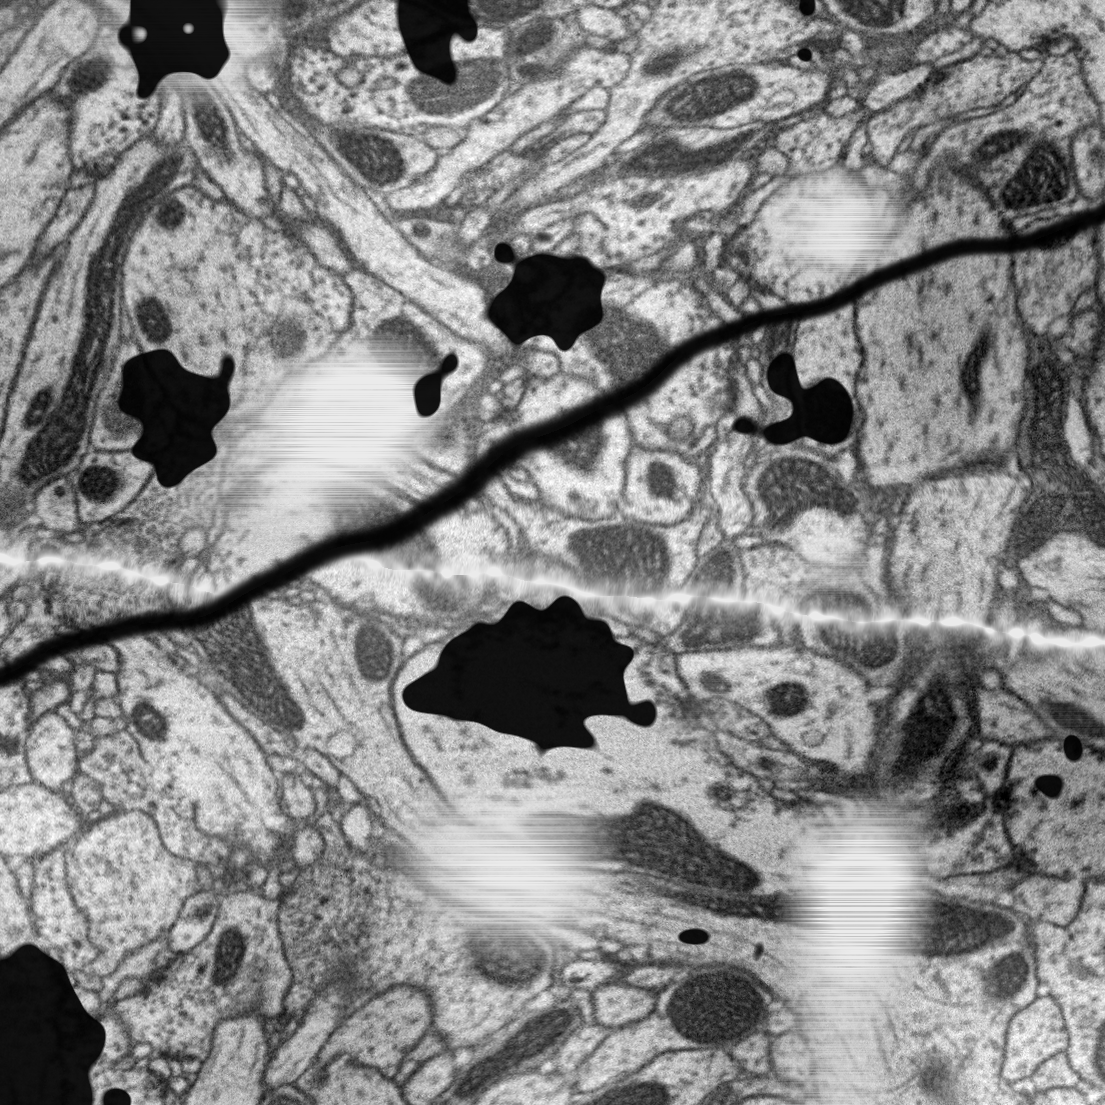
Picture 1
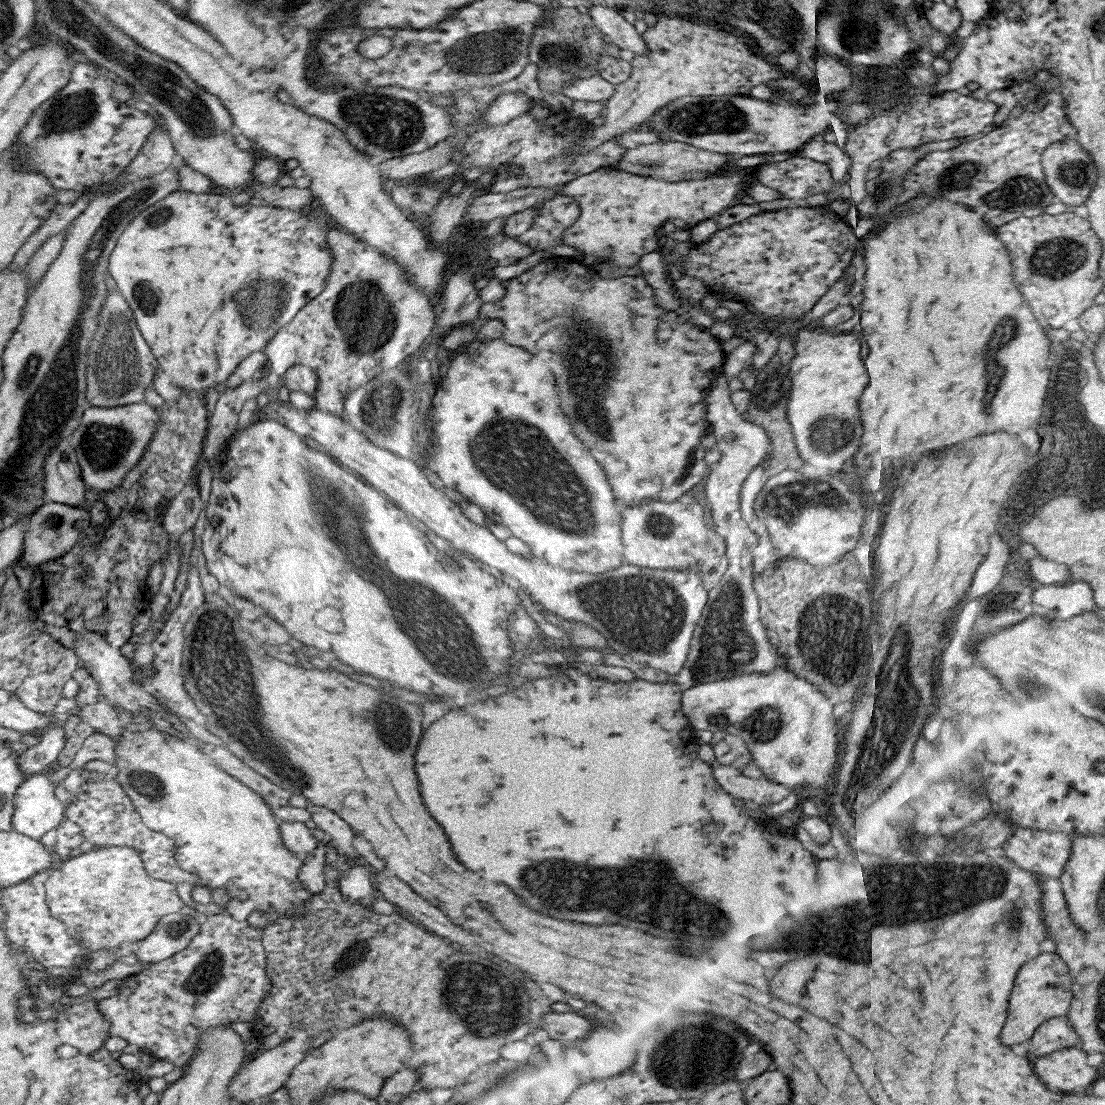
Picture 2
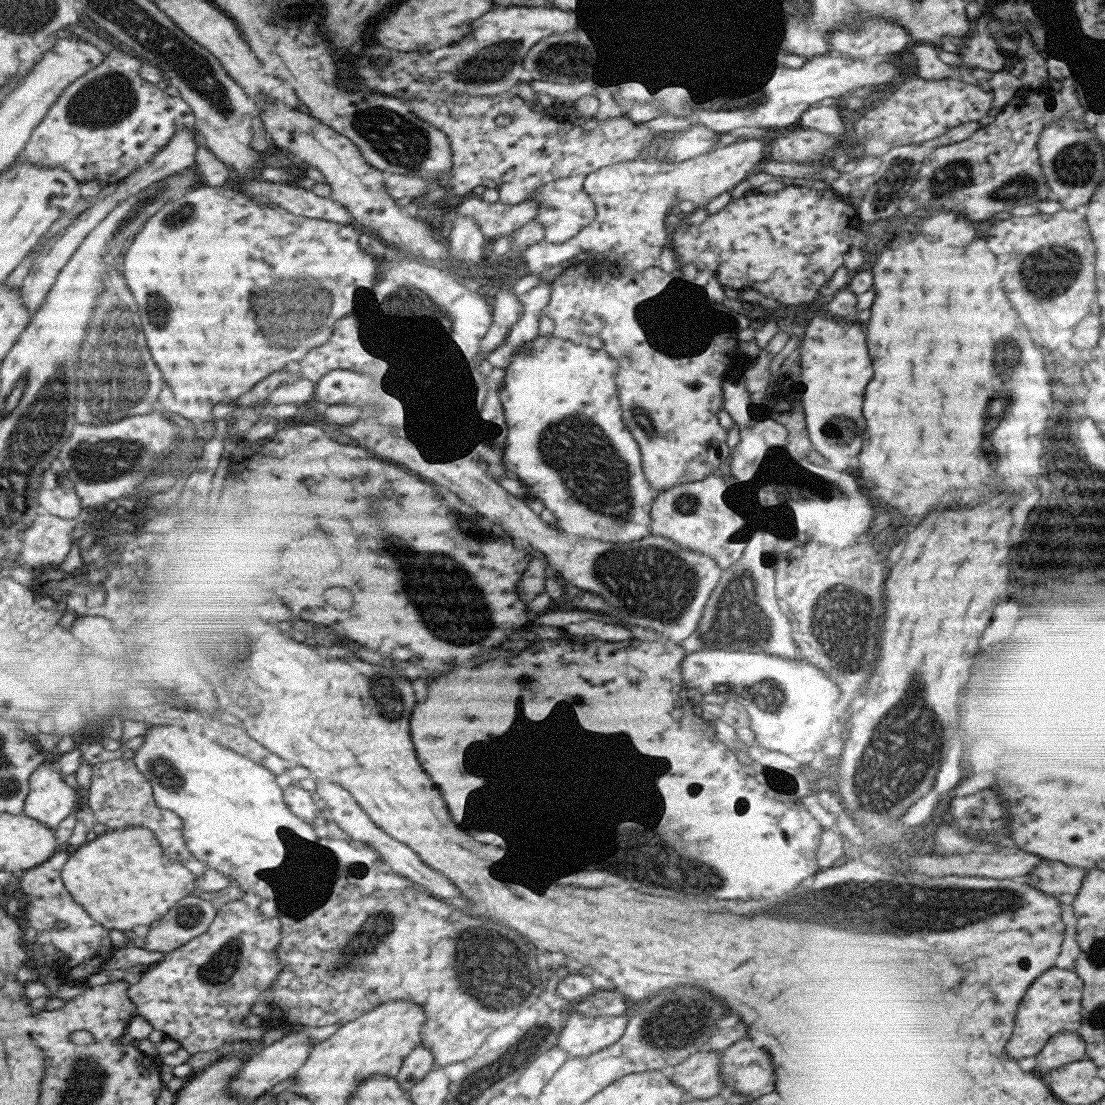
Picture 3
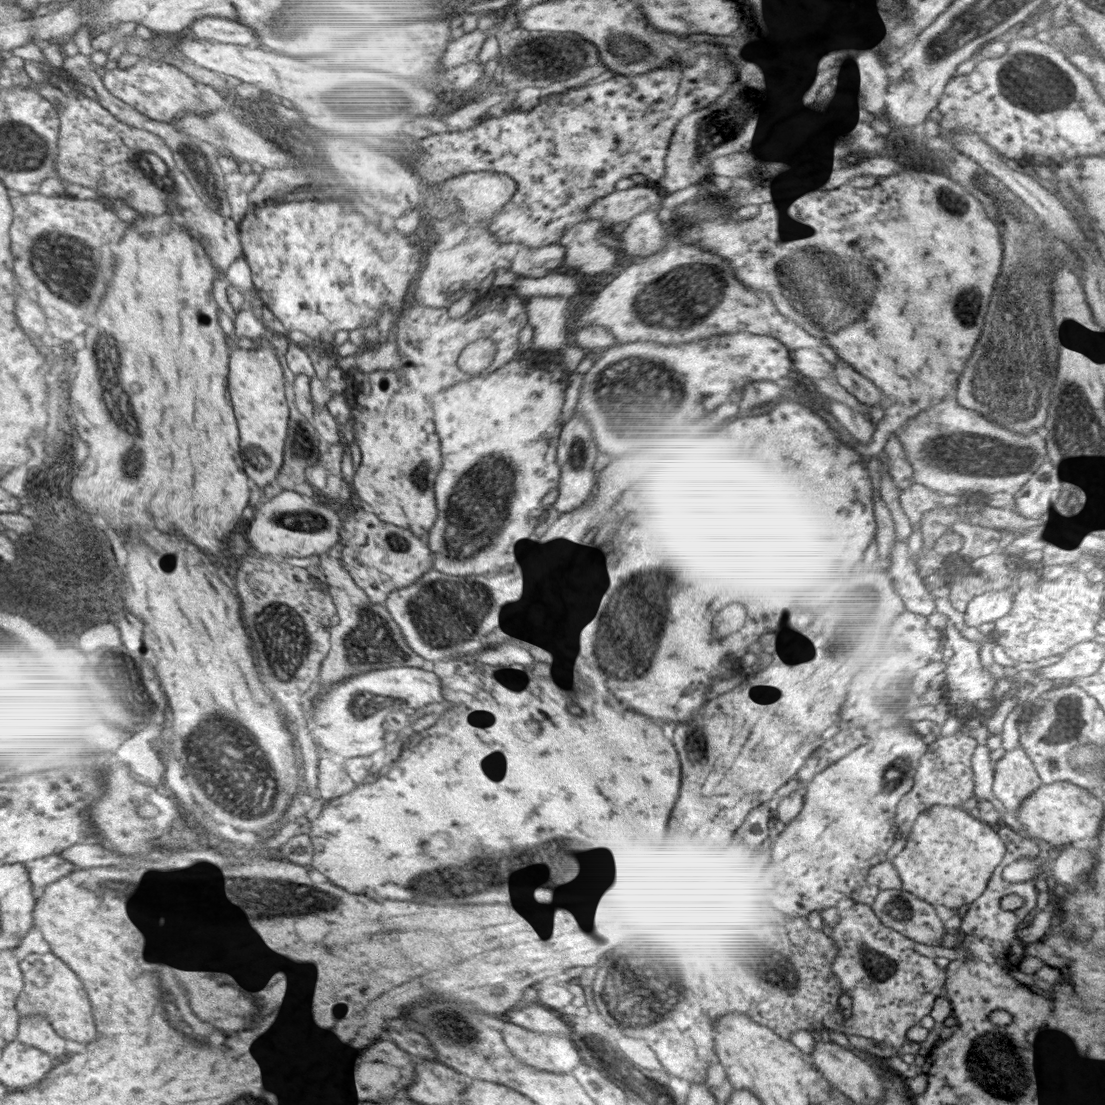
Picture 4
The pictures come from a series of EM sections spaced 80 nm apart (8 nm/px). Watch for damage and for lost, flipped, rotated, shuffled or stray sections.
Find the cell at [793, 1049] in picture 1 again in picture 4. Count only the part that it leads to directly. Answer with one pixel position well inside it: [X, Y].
[384, 1068]

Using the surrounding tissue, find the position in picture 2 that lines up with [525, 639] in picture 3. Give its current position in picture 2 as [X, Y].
[527, 680]

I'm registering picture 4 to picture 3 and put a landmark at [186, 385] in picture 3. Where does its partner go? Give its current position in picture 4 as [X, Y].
[933, 376]

